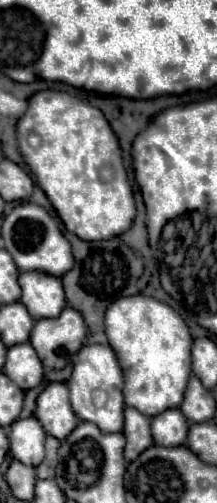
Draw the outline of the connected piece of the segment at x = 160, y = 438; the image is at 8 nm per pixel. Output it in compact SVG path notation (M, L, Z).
M166 410L152 418L152 434L158 446L182 446L188 434L188 420L180 410Z

